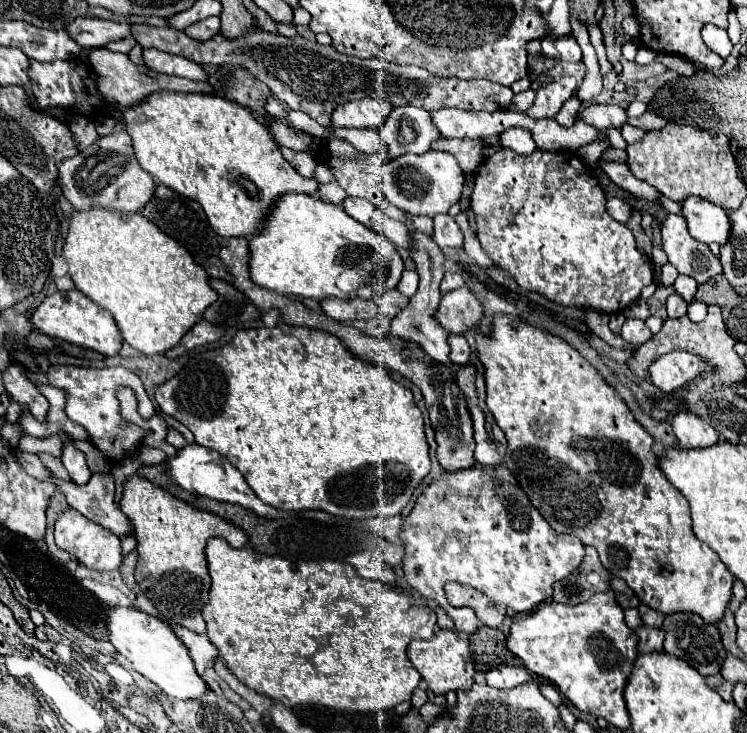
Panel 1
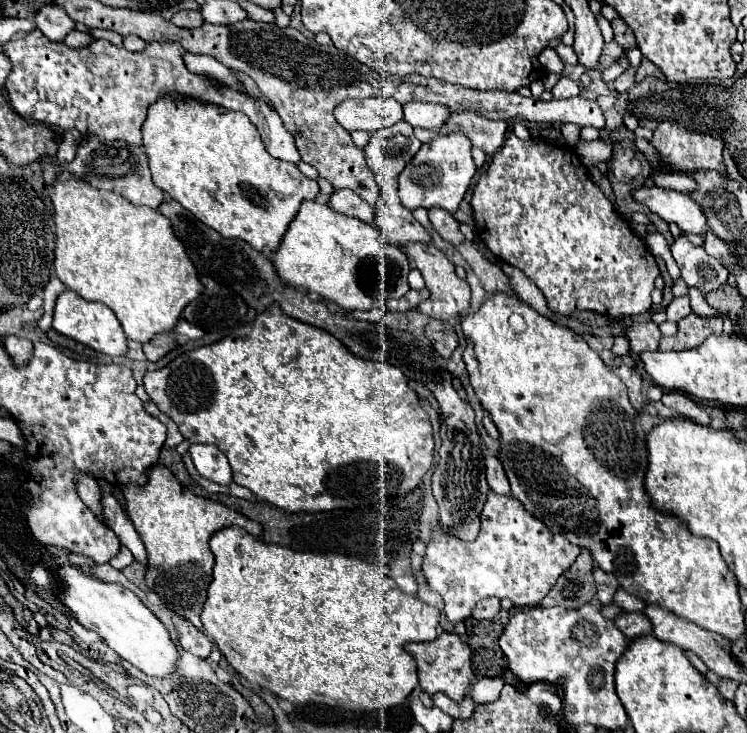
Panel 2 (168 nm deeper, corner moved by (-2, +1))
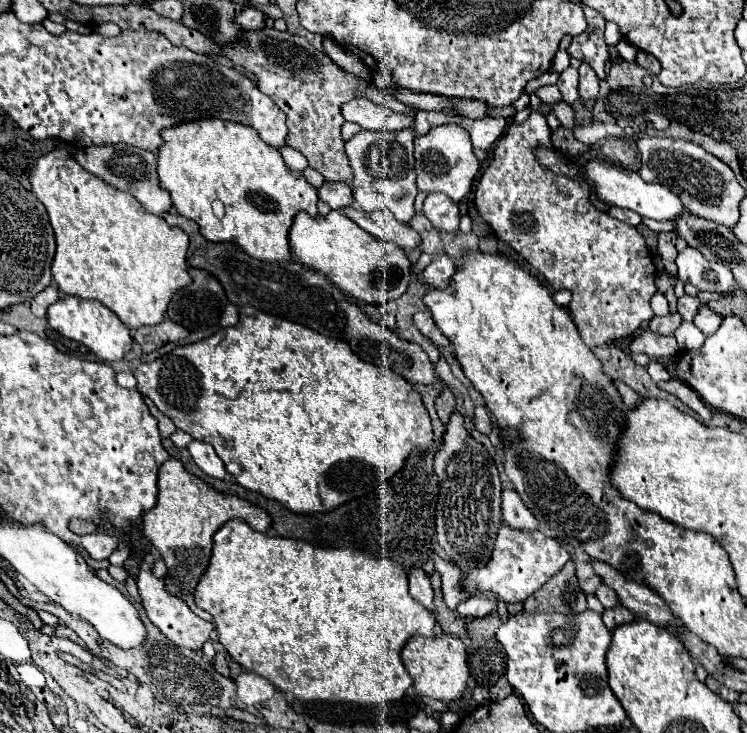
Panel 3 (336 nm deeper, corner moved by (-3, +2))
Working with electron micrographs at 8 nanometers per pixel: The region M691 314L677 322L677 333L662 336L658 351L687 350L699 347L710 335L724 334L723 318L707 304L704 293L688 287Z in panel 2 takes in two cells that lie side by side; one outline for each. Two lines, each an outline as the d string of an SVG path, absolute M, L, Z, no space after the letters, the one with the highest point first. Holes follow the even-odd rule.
M688 287L688 296L693 313L700 317L718 315L718 311L715 311L713 307L710 307L710 305L707 304L704 293L698 291L697 288Z
M691 312L677 322L677 333L662 336L658 351L687 350L699 347L710 335L724 334L724 322L720 314L700 317Z

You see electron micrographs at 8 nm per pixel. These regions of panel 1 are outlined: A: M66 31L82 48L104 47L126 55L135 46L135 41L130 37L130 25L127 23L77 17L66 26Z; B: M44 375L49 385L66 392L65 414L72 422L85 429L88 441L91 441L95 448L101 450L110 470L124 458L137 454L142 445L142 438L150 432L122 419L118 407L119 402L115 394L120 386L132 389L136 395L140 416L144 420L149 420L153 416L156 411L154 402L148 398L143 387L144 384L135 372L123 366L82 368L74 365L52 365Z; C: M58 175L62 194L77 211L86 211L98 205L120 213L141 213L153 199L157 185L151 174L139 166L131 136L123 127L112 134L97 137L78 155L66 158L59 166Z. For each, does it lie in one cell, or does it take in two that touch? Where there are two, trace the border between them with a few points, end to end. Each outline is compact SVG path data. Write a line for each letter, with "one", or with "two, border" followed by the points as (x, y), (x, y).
A: two, border (129, 37), (111, 39), (104, 47)
B: one
C: one

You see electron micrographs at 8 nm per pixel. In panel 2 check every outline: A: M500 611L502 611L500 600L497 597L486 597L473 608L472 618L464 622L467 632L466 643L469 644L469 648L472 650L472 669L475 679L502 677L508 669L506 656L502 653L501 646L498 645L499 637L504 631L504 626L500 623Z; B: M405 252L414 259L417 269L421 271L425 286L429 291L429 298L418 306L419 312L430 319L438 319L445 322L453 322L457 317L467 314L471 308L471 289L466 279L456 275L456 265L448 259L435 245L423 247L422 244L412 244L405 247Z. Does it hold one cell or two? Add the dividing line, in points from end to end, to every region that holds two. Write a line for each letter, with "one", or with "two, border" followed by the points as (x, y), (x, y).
A: two, border (472, 618), (474, 617), (478, 620), (499, 620)
B: one

